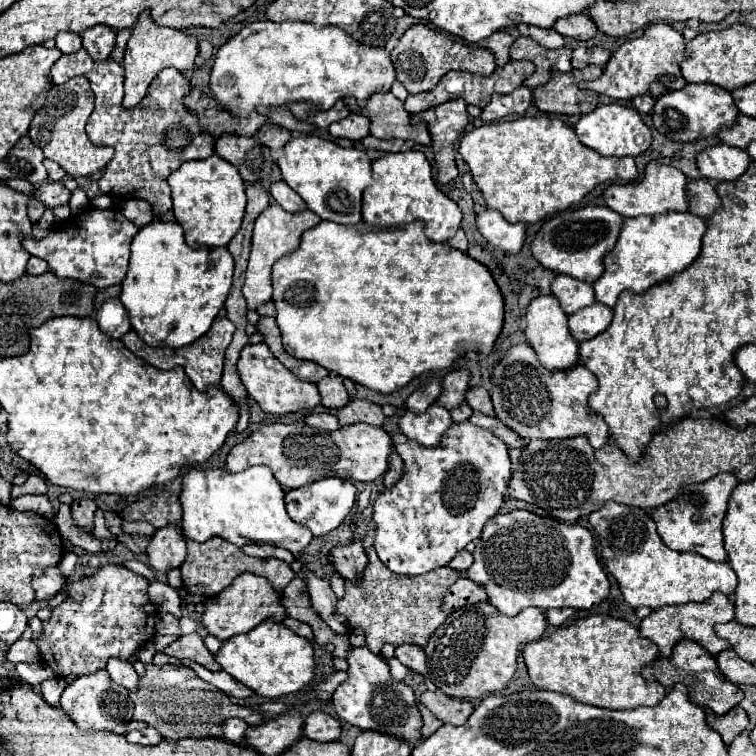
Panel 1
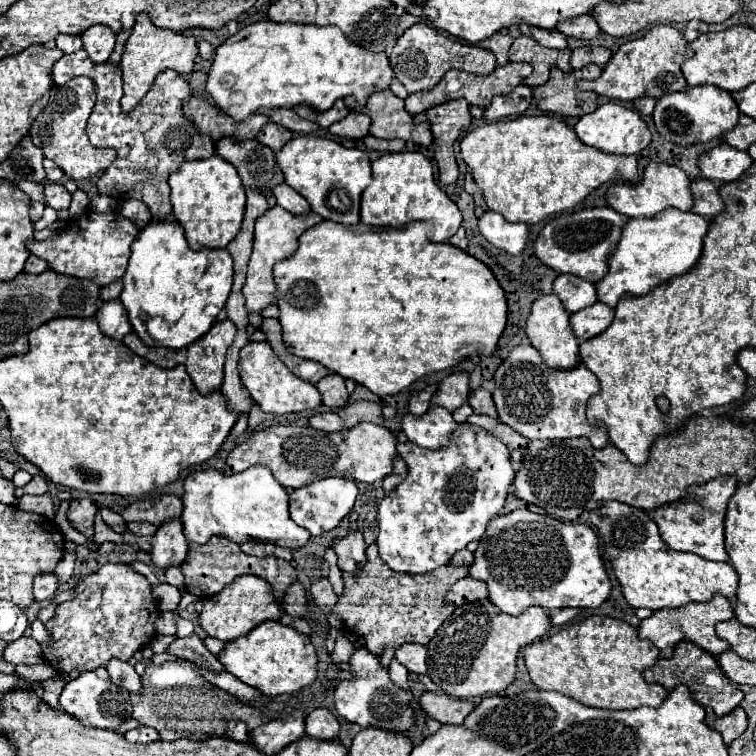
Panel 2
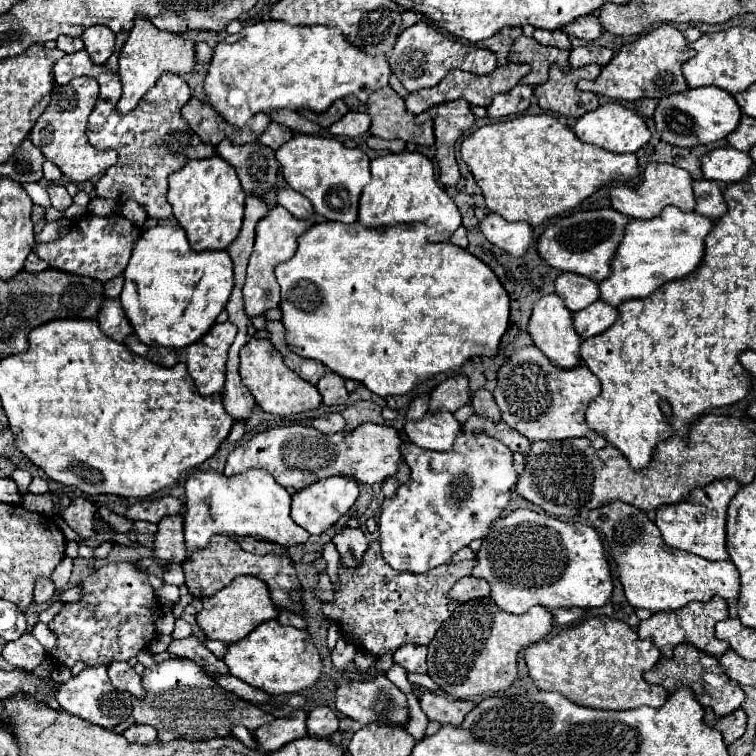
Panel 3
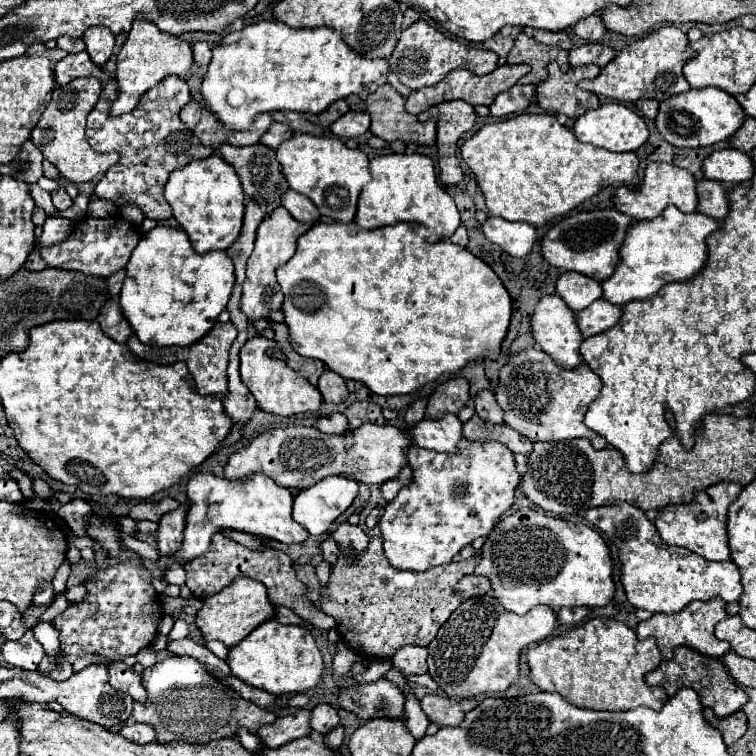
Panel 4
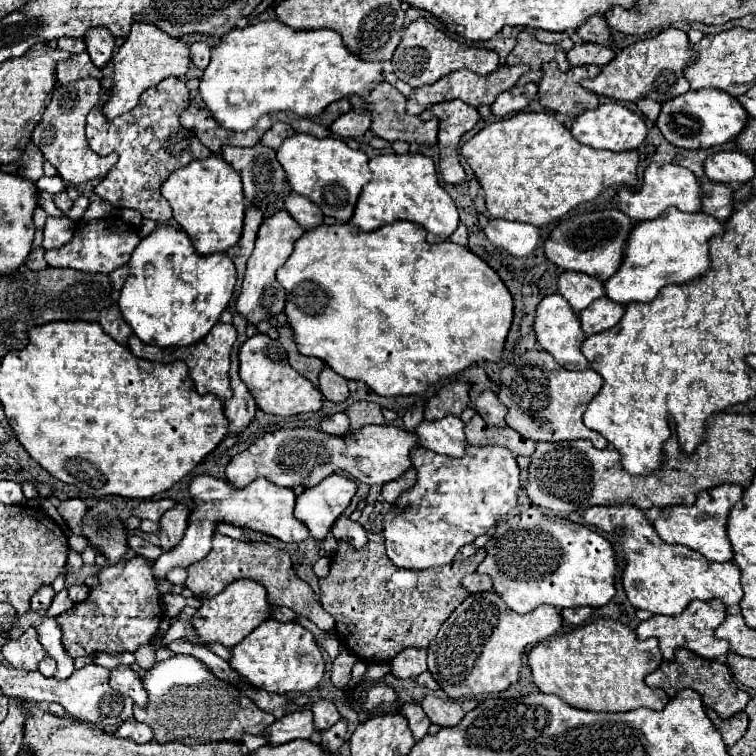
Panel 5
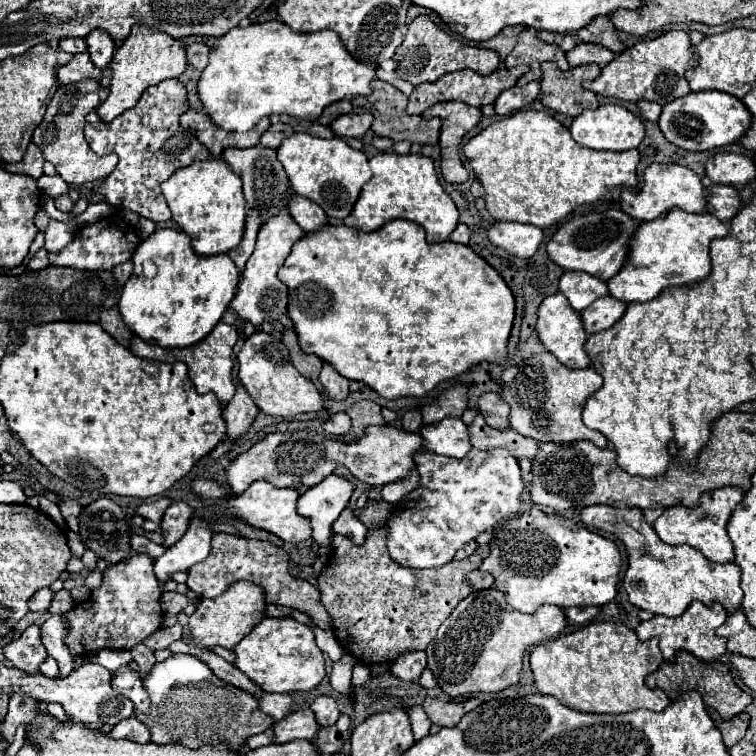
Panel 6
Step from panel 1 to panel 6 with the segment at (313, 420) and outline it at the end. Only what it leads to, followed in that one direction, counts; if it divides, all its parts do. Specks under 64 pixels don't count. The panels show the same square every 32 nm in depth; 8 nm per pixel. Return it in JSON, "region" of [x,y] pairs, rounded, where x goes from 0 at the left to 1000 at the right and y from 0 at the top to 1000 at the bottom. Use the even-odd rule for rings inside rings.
{"region":[[[450,545],[450,548],[442,548],[437,550],[426,566],[434,571],[434,574],[442,574],[442,577],[458,577],[466,566],[466,558],[463,558],[463,550],[458,545]]]}

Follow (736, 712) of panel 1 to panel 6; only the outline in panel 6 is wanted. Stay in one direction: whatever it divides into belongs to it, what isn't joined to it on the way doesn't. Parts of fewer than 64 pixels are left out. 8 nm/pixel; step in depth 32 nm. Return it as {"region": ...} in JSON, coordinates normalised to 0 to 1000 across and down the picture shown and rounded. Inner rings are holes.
{"region":[[[937,937],[937,944],[939,944],[939,950],[944,952],[947,963],[955,968],[958,984],[960,984],[963,989],[971,987],[979,976],[984,976],[984,971],[987,971],[987,966],[989,966],[989,955],[992,955],[992,947],[989,947],[987,942],[979,942],[979,944],[971,947],[968,952],[952,950],[950,942],[942,939],[942,937]]]}

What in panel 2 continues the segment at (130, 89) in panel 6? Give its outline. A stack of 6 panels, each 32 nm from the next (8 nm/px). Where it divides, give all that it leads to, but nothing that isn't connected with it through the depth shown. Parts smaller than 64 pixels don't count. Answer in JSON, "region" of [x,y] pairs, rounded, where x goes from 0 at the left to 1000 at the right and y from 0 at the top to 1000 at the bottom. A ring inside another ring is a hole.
{"region":[[[185,19],[180,24],[175,45],[172,45],[169,56],[167,56],[164,74],[161,74],[161,82],[159,82],[161,103],[164,103],[164,127],[161,127],[159,138],[161,138],[164,148],[172,148],[190,130],[190,124],[198,119],[204,103],[217,90],[228,90],[228,93],[233,93],[238,98],[251,98],[257,93],[257,77],[259,74],[262,74],[259,50],[243,48],[238,42],[230,42],[230,40],[209,37],[209,34],[201,32],[196,19]]]}

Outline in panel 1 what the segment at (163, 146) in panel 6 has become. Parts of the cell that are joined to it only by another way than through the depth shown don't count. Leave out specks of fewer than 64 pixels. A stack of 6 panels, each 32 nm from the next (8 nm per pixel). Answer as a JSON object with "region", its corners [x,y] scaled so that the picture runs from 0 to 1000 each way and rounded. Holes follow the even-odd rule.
{"region":[[[108,63],[98,71],[82,71],[66,95],[71,112],[85,111],[87,106],[101,101],[116,103],[127,127],[124,148],[119,151],[119,159],[114,164],[116,183],[124,190],[143,190],[151,196],[151,209],[143,214],[138,233],[130,238],[132,251],[161,265],[196,265],[201,267],[206,286],[220,283],[228,275],[220,235],[246,212],[270,212],[280,206],[286,188],[278,175],[275,180],[270,177],[259,151],[254,151],[243,140],[243,127],[249,127],[251,122],[249,103],[233,90],[214,93],[198,111],[190,132],[183,140],[167,146],[161,140],[164,90],[153,79],[122,79],[119,71]]]}

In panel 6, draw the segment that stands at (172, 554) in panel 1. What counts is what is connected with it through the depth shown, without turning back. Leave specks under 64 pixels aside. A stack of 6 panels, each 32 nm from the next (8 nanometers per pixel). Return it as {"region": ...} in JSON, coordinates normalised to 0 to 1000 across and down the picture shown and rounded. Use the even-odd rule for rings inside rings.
{"region":[[[230,664],[217,677],[214,690],[212,690],[212,701],[214,701],[214,709],[217,709],[217,717],[214,720],[220,725],[225,725],[228,720],[233,720],[243,709],[246,698],[251,693],[254,680],[257,680],[257,675],[246,664]]]}

